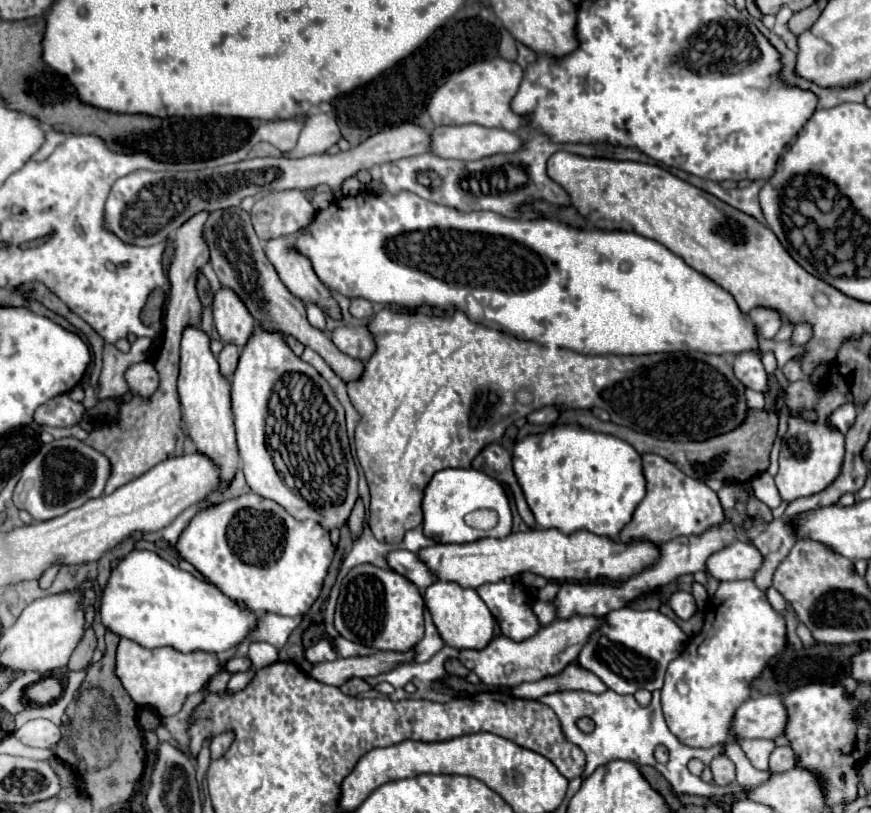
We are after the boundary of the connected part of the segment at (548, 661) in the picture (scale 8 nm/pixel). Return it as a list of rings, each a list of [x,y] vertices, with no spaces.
[[[572,617],[572,619],[558,619],[550,627],[540,629],[528,641],[512,641],[504,635],[492,639],[484,649],[474,651],[460,651],[458,659],[474,671],[482,683],[486,685],[502,685],[502,687],[516,687],[524,681],[538,681],[546,675],[560,673],[568,663],[576,661],[580,649],[588,641],[590,633],[598,629],[602,623],[600,617]]]

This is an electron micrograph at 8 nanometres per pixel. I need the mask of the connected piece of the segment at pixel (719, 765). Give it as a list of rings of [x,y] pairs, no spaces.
[[[726,755],[714,757],[710,763],[710,769],[714,773],[714,783],[720,787],[726,787],[726,785],[734,783],[734,779],[736,779],[736,767]]]

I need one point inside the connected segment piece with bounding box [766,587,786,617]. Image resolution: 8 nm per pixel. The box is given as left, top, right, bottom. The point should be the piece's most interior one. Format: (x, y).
(774, 597)

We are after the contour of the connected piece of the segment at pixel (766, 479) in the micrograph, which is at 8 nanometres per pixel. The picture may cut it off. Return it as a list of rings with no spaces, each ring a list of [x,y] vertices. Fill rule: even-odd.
[[[764,471],[764,473],[760,473],[752,479],[752,489],[754,489],[756,499],[764,501],[770,509],[776,509],[782,503],[780,495],[778,495],[778,489],[774,485],[774,477],[768,471]]]

